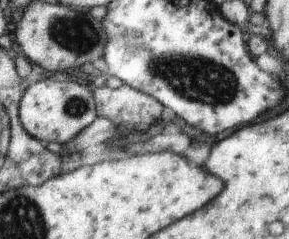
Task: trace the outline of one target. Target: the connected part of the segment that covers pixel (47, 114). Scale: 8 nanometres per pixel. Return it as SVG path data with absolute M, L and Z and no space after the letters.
M54 79L32 82L21 100L20 118L25 129L40 141L68 143L97 119L96 98L80 83L62 83Z

